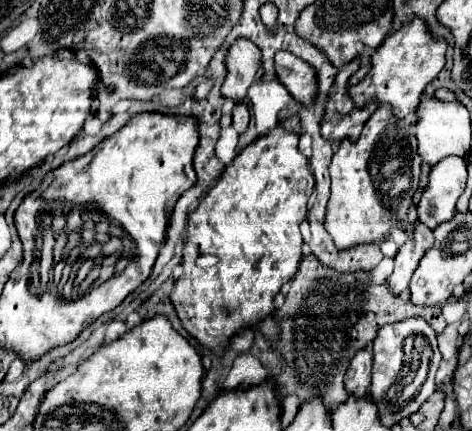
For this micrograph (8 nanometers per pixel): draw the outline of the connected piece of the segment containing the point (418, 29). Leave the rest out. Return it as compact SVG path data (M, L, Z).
M413 18L413 22L407 22L405 26L401 26L401 30L393 30L385 36L385 42L371 56L371 72L359 84L351 86L349 94L357 106L363 106L371 100L377 100L381 104L389 102L397 118L407 118L415 112L425 86L445 66L445 54L447 40L431 34L423 18Z

